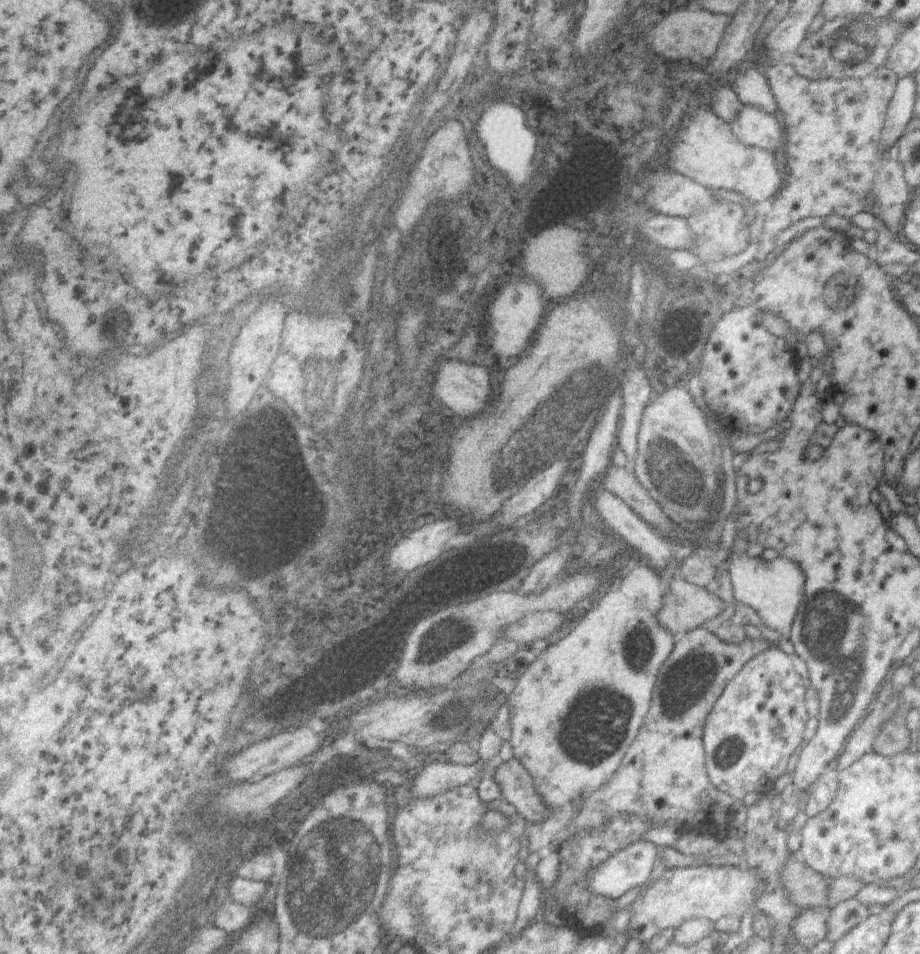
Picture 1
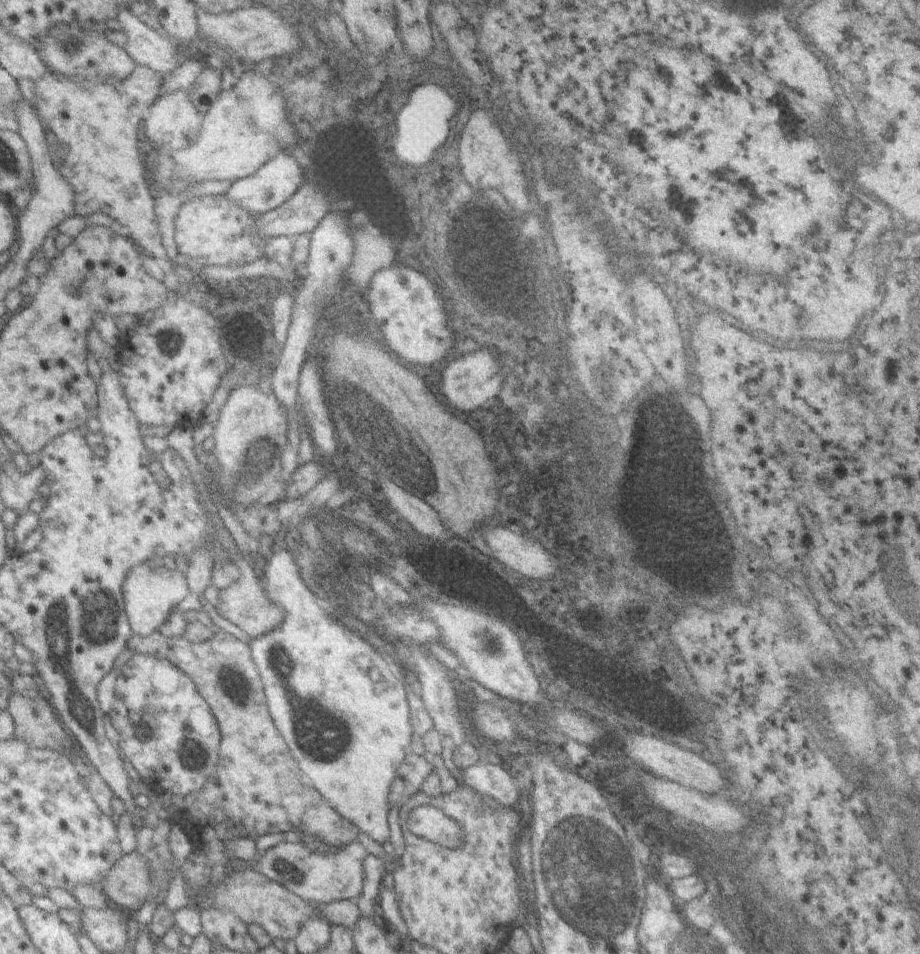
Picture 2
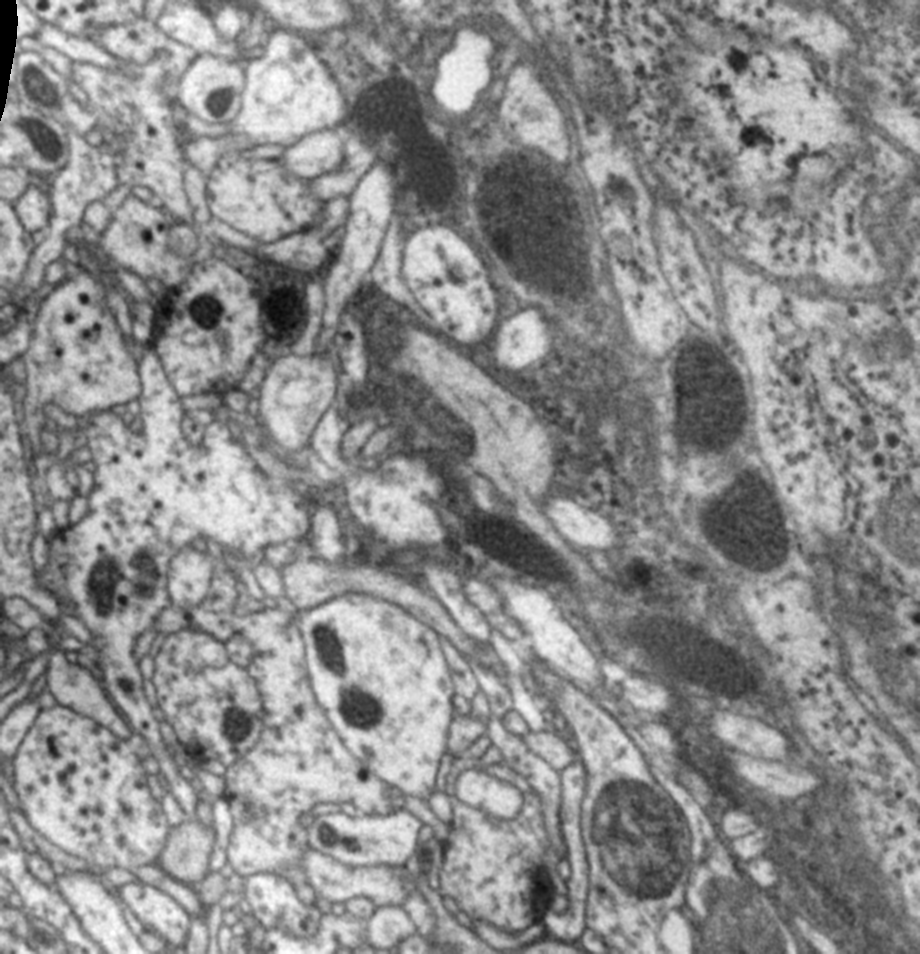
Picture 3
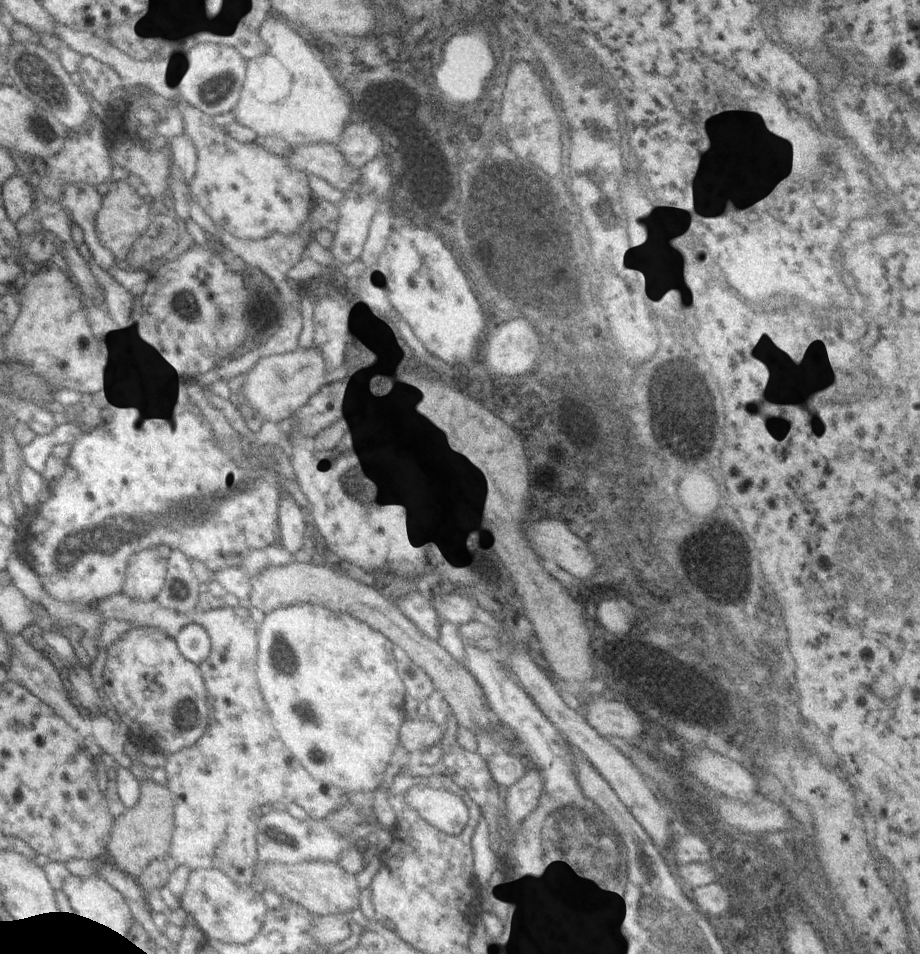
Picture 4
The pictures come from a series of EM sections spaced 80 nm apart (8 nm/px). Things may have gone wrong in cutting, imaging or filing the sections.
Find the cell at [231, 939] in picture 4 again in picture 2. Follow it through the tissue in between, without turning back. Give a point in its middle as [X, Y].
[225, 931]

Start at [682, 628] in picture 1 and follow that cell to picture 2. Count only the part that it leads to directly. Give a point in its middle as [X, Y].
[245, 605]

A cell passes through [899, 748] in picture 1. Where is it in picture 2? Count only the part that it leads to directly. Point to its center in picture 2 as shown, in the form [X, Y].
[37, 725]

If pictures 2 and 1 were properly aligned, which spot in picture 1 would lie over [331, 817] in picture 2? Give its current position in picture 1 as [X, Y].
[588, 817]

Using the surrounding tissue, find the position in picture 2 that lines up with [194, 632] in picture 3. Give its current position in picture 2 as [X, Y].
[152, 660]

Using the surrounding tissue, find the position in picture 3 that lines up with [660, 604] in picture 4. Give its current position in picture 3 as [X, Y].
[703, 578]

